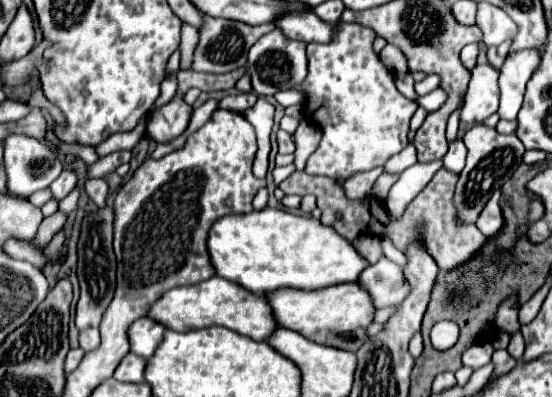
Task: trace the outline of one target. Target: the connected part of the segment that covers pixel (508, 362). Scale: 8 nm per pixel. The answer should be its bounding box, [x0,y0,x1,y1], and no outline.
[491,349,515,379]

